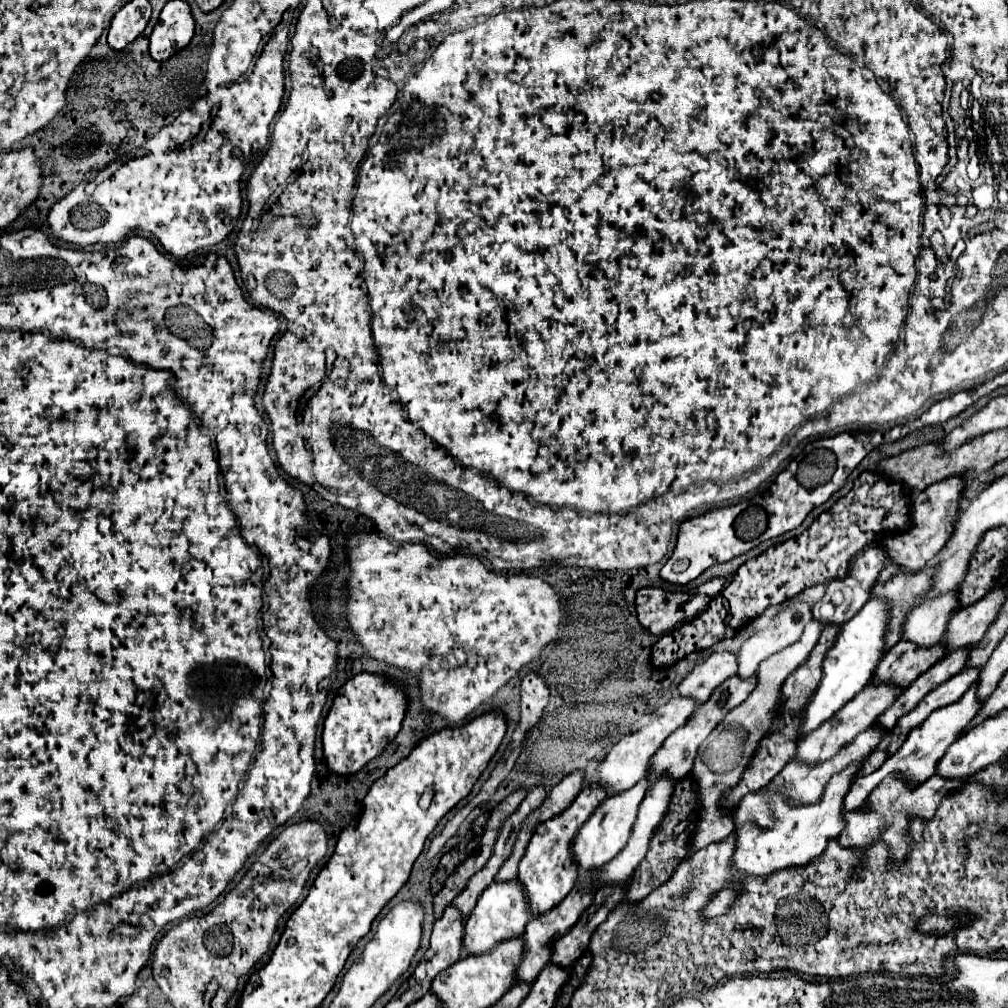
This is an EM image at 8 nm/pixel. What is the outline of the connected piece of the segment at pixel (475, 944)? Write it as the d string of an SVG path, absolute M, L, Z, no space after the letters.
M513 879L513 881L495 881L493 885L489 885L489 889L483 891L483 895L479 897L475 909L471 911L471 915L465 921L463 947L471 955L487 953L497 943L523 935L523 929L525 929L529 919L531 919L531 909L529 909L529 901L525 897L523 885L517 879Z

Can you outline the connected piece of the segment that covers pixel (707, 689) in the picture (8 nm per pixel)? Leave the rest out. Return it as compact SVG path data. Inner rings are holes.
M713 651L713 655L695 665L695 669L679 683L679 695L693 697L703 703L711 697L715 687L737 673L737 657L729 651Z

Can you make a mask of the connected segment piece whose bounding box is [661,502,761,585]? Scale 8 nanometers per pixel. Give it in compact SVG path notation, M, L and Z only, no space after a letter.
M740 502L733 507L721 507L721 509L711 509L705 515L687 519L681 525L679 531L679 539L675 545L675 551L671 555L671 559L663 565L661 569L661 577L665 581L671 583L679 583L679 585L687 585L693 579L697 579L705 569L709 569L715 563L725 563L737 555L747 553L749 549L757 547L761 541L739 541L739 537L735 537L735 529L731 529L731 523L735 521L735 517L747 509L747 503Z

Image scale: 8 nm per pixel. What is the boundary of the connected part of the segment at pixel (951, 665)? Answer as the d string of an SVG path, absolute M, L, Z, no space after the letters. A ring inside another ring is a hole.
M971 645L967 649L955 649L945 659L935 663L931 669L927 669L923 675L919 675L903 693L901 697L877 719L877 725L883 725L885 729L893 729L899 717L909 713L917 707L917 703L935 687L963 671L963 661L967 661L967 651L971 651Z

